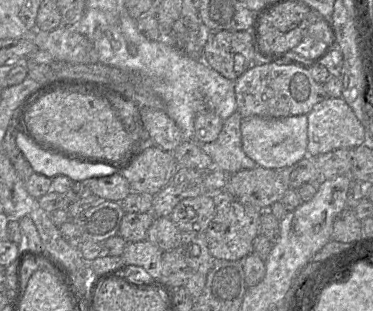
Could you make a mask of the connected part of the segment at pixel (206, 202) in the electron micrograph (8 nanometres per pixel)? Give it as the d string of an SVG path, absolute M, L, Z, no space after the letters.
M210 193L185 198L173 208L169 218L182 232L205 232L215 215L217 200Z

